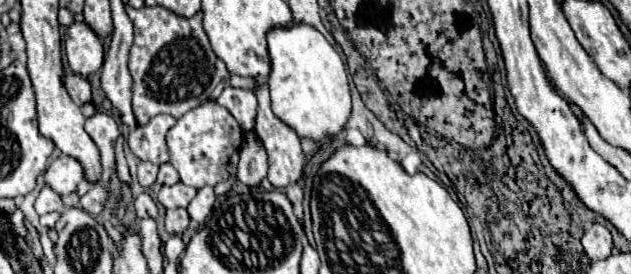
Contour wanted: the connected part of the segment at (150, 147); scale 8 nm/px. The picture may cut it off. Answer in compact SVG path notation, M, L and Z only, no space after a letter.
M156 115L150 119L146 125L136 127L130 137L128 145L130 151L140 159L140 161L150 161L156 165L168 163L168 145L166 145L166 133L176 125L176 119L170 115Z

